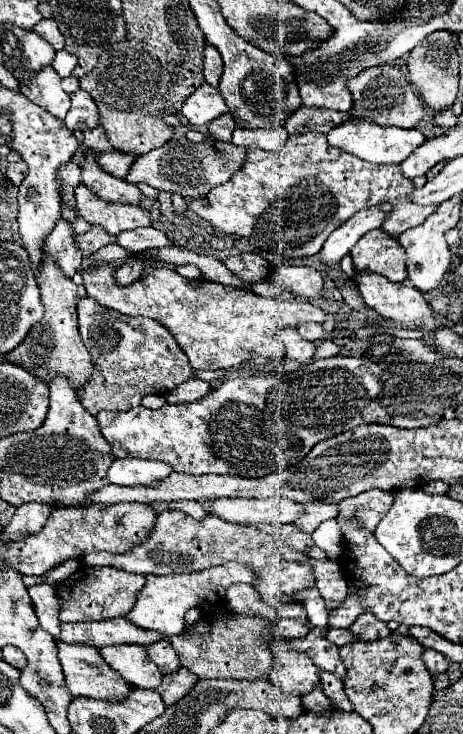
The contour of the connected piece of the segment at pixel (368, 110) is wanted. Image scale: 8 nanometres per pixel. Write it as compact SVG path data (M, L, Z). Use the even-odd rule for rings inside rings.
M386 64L378 68L368 68L360 76L352 78L348 82L348 88L354 96L354 106L350 110L350 116L370 118L372 122L378 122L382 126L398 126L398 128L416 128L424 118L422 100L418 98L412 82L396 66Z

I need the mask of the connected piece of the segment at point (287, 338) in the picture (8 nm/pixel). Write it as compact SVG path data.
M284 328L276 332L278 340L288 350L288 360L294 360L298 364L308 364L316 352L316 344L310 340L304 340L296 328Z

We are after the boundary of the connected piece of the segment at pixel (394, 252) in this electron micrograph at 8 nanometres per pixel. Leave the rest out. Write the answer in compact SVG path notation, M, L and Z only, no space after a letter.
M384 230L366 232L350 250L354 266L366 272L378 272L390 282L406 280L406 252L400 242Z

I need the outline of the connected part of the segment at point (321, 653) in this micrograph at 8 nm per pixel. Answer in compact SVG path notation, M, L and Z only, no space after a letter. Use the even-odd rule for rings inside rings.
M312 628L308 636L296 638L290 644L298 652L306 652L312 658L314 666L324 668L324 670L334 672L340 678L344 678L346 672L344 672L344 662L342 662L340 654L338 654L338 646L332 644L332 642L328 642L326 632L328 632L328 628Z

